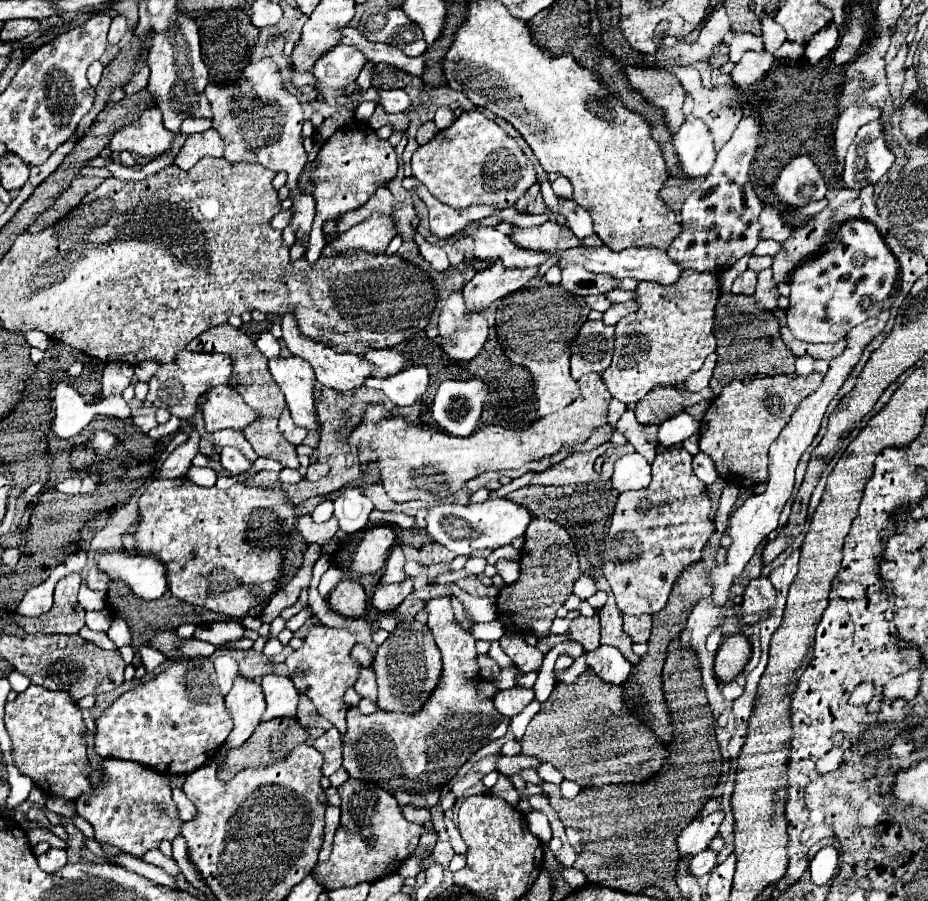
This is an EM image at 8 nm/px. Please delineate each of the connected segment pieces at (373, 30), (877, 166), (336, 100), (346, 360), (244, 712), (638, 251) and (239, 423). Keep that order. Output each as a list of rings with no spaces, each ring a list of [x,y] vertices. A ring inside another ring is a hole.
[[[401,6],[367,8],[359,22],[359,30],[367,40],[393,44],[407,56],[421,56],[427,50],[421,28],[409,20]]]
[[[883,118],[859,128],[845,156],[843,182],[847,188],[861,190],[865,184],[877,184],[893,166],[895,154],[883,136]]]
[[[339,44],[333,52],[327,52],[313,68],[313,74],[319,78],[317,92],[325,96],[325,102],[331,106],[347,104],[347,96],[341,94],[345,86],[357,80],[367,58],[355,46]]]
[[[283,316],[281,318],[281,328],[283,328],[283,340],[285,346],[289,348],[291,354],[301,356],[303,360],[307,360],[315,372],[315,378],[319,384],[339,390],[339,392],[349,392],[349,390],[357,390],[365,386],[365,380],[373,376],[373,364],[367,362],[363,356],[355,356],[355,354],[337,354],[327,346],[321,344],[313,344],[313,340],[305,340],[305,336],[299,334],[299,328],[293,320],[293,316]]]
[[[237,676],[229,696],[225,696],[225,704],[235,726],[227,742],[223,744],[223,750],[231,750],[231,748],[239,748],[259,726],[261,716],[265,712],[263,690],[257,682]]]
[[[601,246],[601,248],[573,248],[571,252],[561,252],[557,254],[561,258],[559,268],[565,268],[567,264],[583,264],[591,272],[605,272],[611,274],[613,278],[637,278],[637,280],[651,280],[659,284],[675,284],[681,276],[681,266],[675,264],[665,250],[661,248],[627,248],[623,252],[611,252],[611,248]]]
[[[215,386],[207,392],[207,402],[203,408],[205,428],[207,432],[217,430],[245,430],[253,420],[259,418],[255,410],[251,410],[245,400],[231,386]]]

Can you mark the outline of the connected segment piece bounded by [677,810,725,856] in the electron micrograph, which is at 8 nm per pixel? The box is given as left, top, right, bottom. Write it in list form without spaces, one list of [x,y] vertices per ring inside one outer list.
[[[717,810],[717,812],[709,814],[707,818],[697,816],[697,818],[681,832],[681,836],[677,838],[681,856],[687,856],[687,854],[689,854],[689,856],[695,856],[695,854],[699,854],[701,850],[707,850],[709,844],[711,844],[711,840],[717,836],[723,818],[725,818],[723,810]]]

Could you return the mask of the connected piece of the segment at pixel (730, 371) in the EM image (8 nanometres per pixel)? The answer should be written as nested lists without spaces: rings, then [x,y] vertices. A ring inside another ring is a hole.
[[[723,294],[717,302],[715,310],[715,336],[717,336],[717,366],[711,378],[713,398],[721,394],[721,390],[733,382],[743,380],[747,376],[773,376],[773,374],[793,374],[797,356],[785,346],[779,320],[771,310],[765,310],[755,302],[753,296],[737,296]]]

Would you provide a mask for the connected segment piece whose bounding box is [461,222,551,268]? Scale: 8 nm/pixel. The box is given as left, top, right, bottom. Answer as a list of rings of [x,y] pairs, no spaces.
[[[477,222],[467,224],[461,230],[461,236],[473,240],[475,258],[485,260],[485,262],[501,260],[505,266],[529,268],[529,266],[541,266],[547,258],[551,258],[551,254],[547,254],[547,252],[523,250],[517,244],[513,244],[507,234],[501,234],[495,228],[479,226]]]

